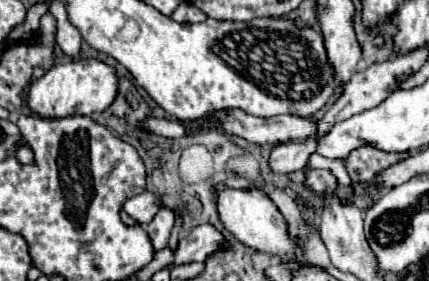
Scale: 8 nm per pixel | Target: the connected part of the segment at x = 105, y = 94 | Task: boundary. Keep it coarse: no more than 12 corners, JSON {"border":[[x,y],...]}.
{"border":[[96,59],[58,63],[32,81],[38,117],[102,113],[116,71]]}

